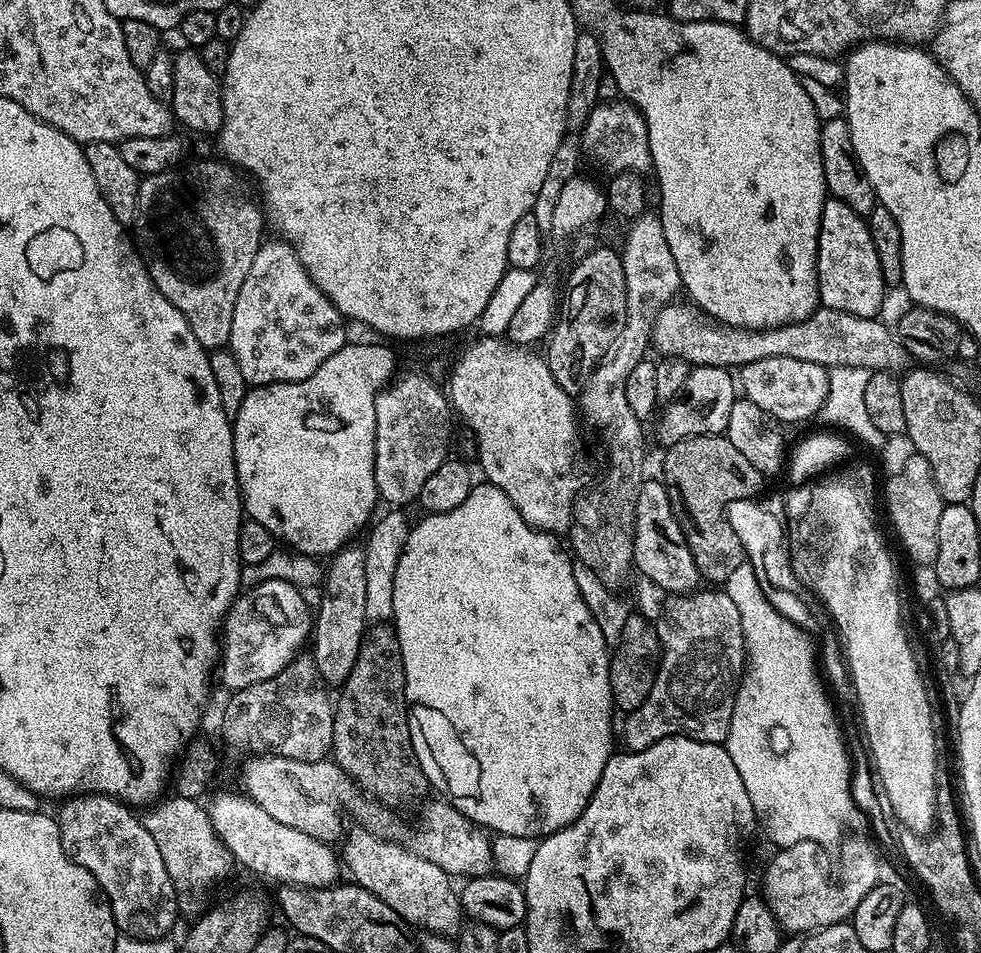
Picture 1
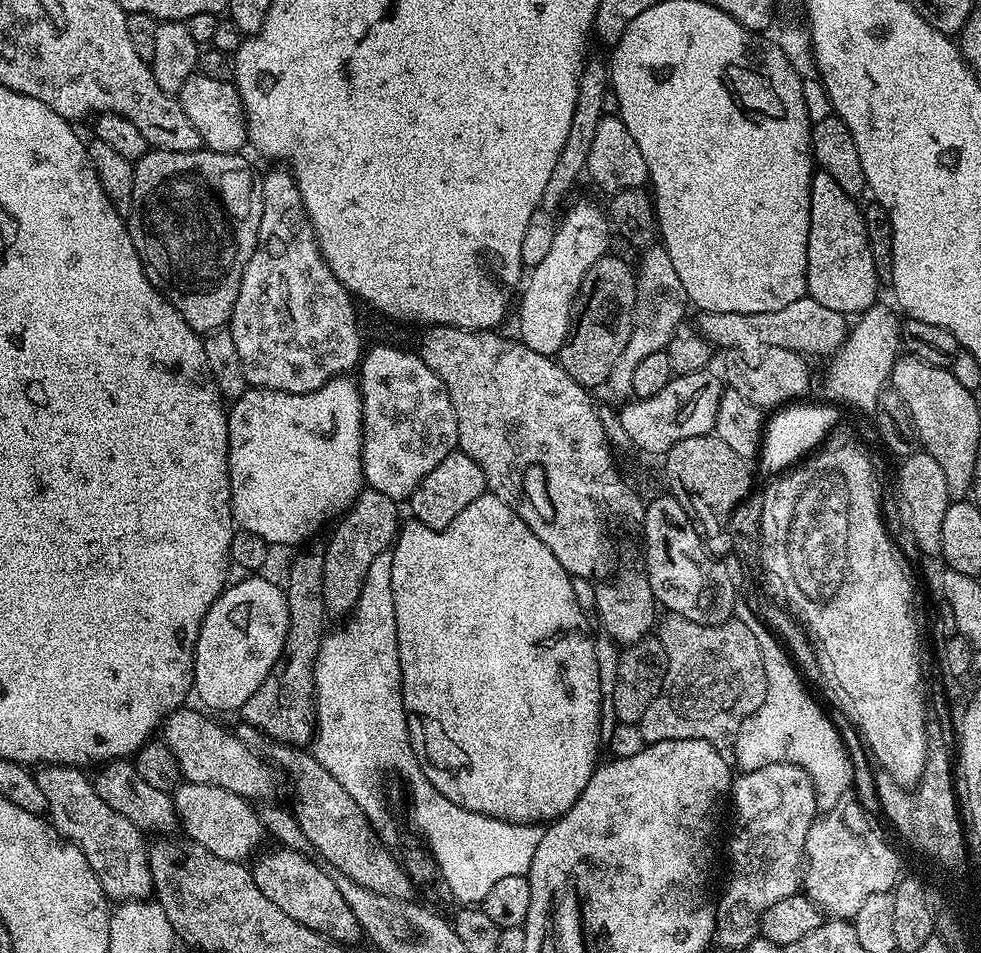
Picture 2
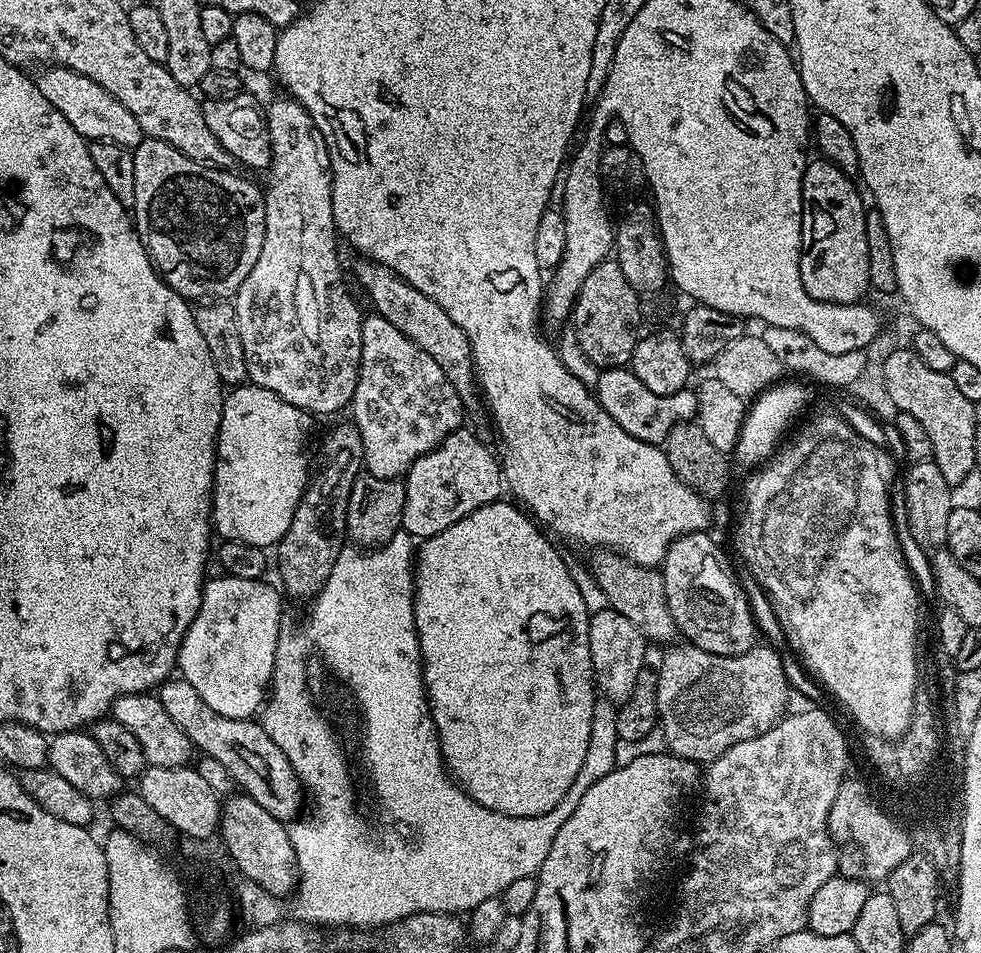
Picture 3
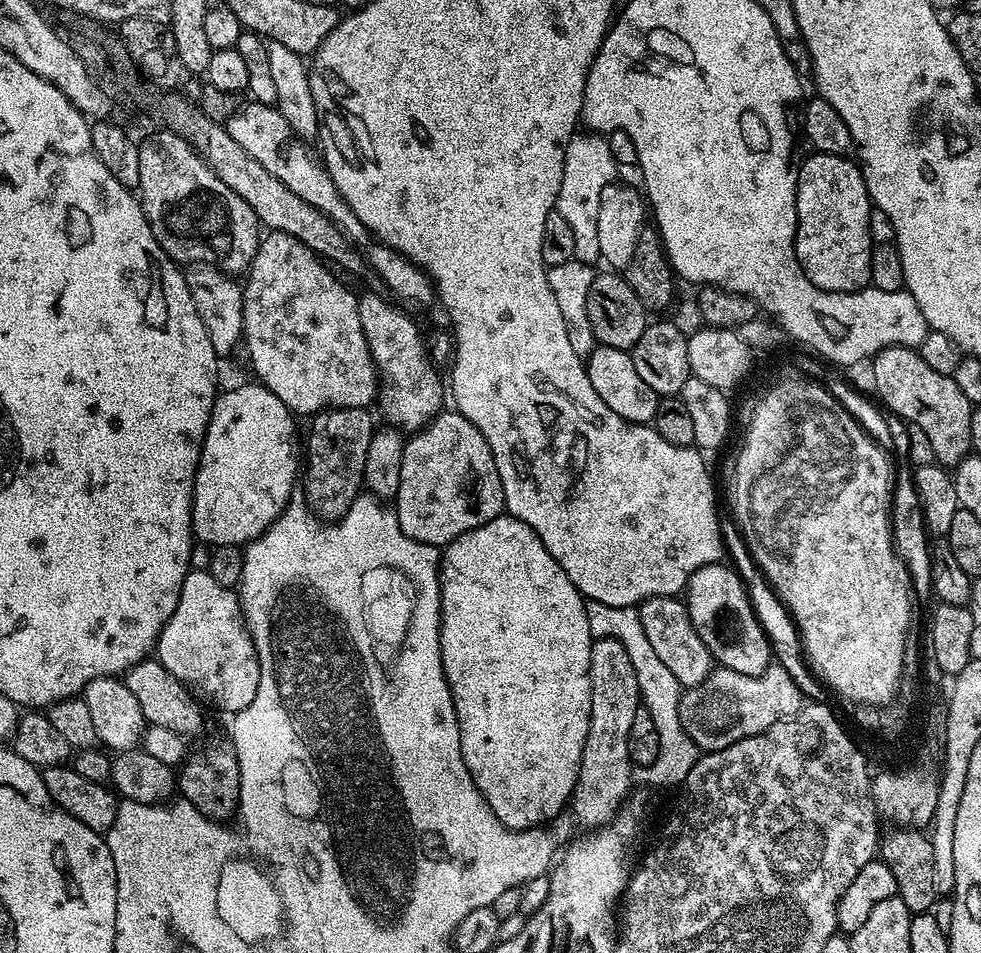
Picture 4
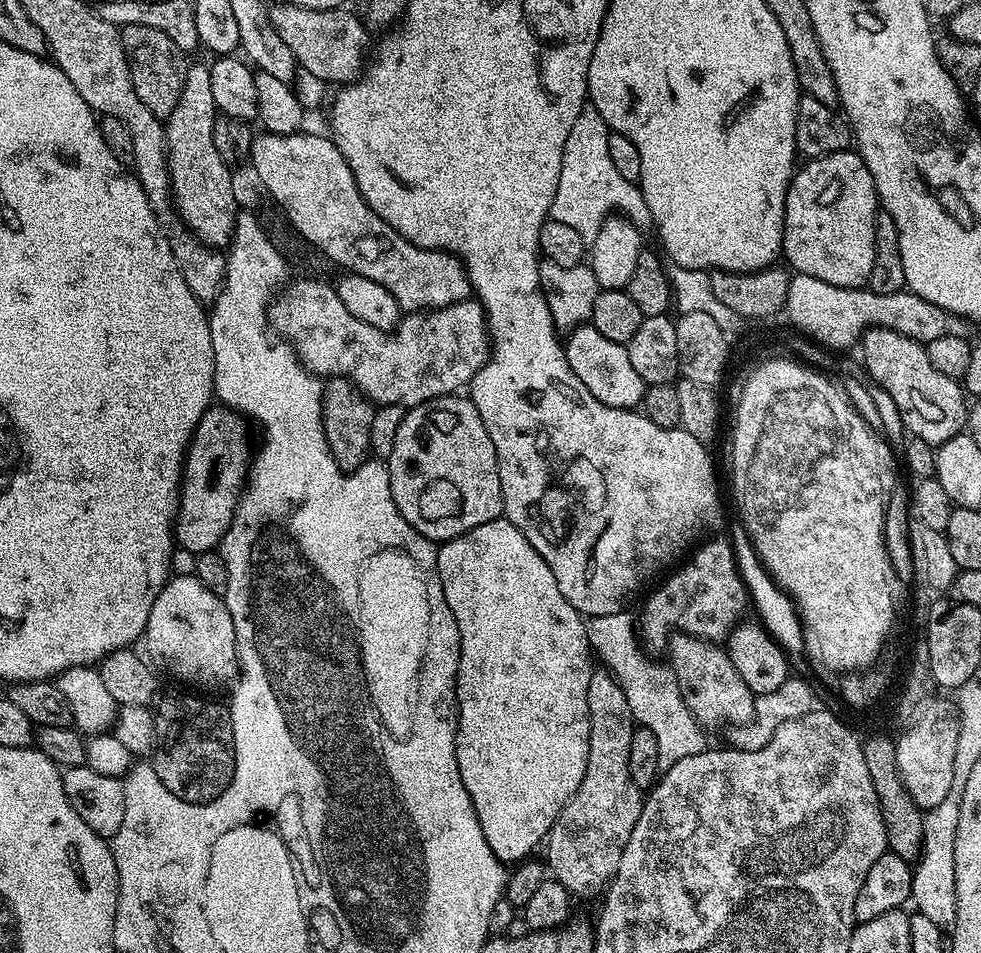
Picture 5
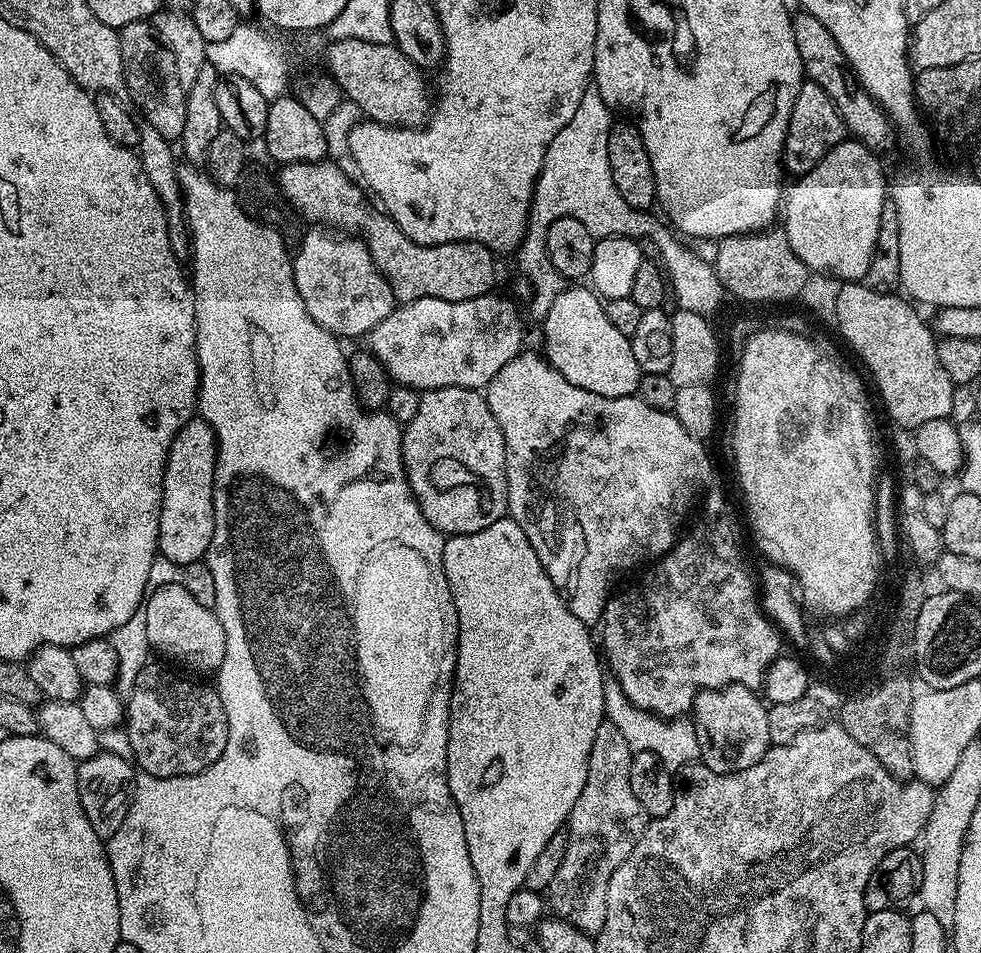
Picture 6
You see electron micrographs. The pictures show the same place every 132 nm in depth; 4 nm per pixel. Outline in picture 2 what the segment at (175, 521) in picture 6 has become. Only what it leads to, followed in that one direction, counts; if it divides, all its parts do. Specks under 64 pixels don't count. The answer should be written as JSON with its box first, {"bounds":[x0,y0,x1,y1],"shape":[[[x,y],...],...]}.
{"bounds":[228,375,365,546],"shape":[[[351,375],[335,376],[327,380],[322,387],[306,394],[290,394],[282,390],[249,387],[237,400],[231,401],[228,414],[228,477],[230,478],[230,498],[232,499],[232,518],[237,529],[258,534],[270,546],[276,544],[300,544],[307,536],[312,536],[328,519],[339,517],[348,511],[357,494],[365,487],[362,470],[362,438],[364,423],[362,422],[362,398],[360,385]]]}

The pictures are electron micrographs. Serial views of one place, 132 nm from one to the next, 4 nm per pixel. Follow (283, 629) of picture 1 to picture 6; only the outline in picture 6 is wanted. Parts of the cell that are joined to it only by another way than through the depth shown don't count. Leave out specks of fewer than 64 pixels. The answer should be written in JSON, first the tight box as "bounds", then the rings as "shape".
{"bounds":[142,584,226,674],"shape":[[[164,584],[149,591],[142,609],[146,614],[147,637],[151,651],[165,656],[173,665],[181,664],[189,673],[214,674],[226,654],[226,634],[213,609],[201,606],[181,584]]]}

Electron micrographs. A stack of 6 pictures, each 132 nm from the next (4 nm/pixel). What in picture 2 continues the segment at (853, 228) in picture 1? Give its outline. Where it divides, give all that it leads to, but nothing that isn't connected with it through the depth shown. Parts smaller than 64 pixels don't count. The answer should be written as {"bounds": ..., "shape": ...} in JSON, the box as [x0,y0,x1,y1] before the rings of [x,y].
{"bounds":[806,170,882,314],"shape":[[[816,170],[812,173],[812,181],[810,182],[810,230],[808,231],[808,249],[806,250],[806,282],[808,283],[807,295],[814,298],[814,302],[822,302],[822,306],[827,306],[830,310],[838,310],[845,314],[859,314],[864,312],[872,304],[877,303],[878,296],[876,291],[882,288],[878,274],[874,270],[874,258],[870,258],[870,242],[866,234],[866,226],[864,225],[864,214],[861,205],[850,194],[846,194],[846,190],[842,190],[842,186],[838,186],[838,182],[834,182],[834,178],[830,178],[830,174]]]}

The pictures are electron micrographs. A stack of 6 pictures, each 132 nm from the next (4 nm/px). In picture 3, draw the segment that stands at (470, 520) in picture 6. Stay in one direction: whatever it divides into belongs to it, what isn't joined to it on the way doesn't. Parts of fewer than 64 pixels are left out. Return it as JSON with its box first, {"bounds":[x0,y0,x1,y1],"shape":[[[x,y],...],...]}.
{"bounds":[403,426,502,538],"shape":[[[461,426],[450,433],[434,450],[422,454],[403,477],[406,490],[403,531],[413,538],[442,534],[446,526],[454,526],[466,514],[487,504],[497,503],[502,492],[502,464],[475,436]]]}

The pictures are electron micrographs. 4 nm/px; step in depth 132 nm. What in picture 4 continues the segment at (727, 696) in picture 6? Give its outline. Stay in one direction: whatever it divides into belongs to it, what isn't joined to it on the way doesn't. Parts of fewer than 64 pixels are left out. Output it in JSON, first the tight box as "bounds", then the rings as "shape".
{"bounds":[639,596,714,689],"shape":[[[655,596],[645,600],[639,605],[640,621],[642,630],[646,630],[646,639],[650,646],[654,646],[658,658],[670,669],[670,674],[678,678],[681,689],[693,688],[711,674],[714,661],[706,642],[698,638],[698,630],[688,617],[688,605],[683,599],[674,596]]]}

